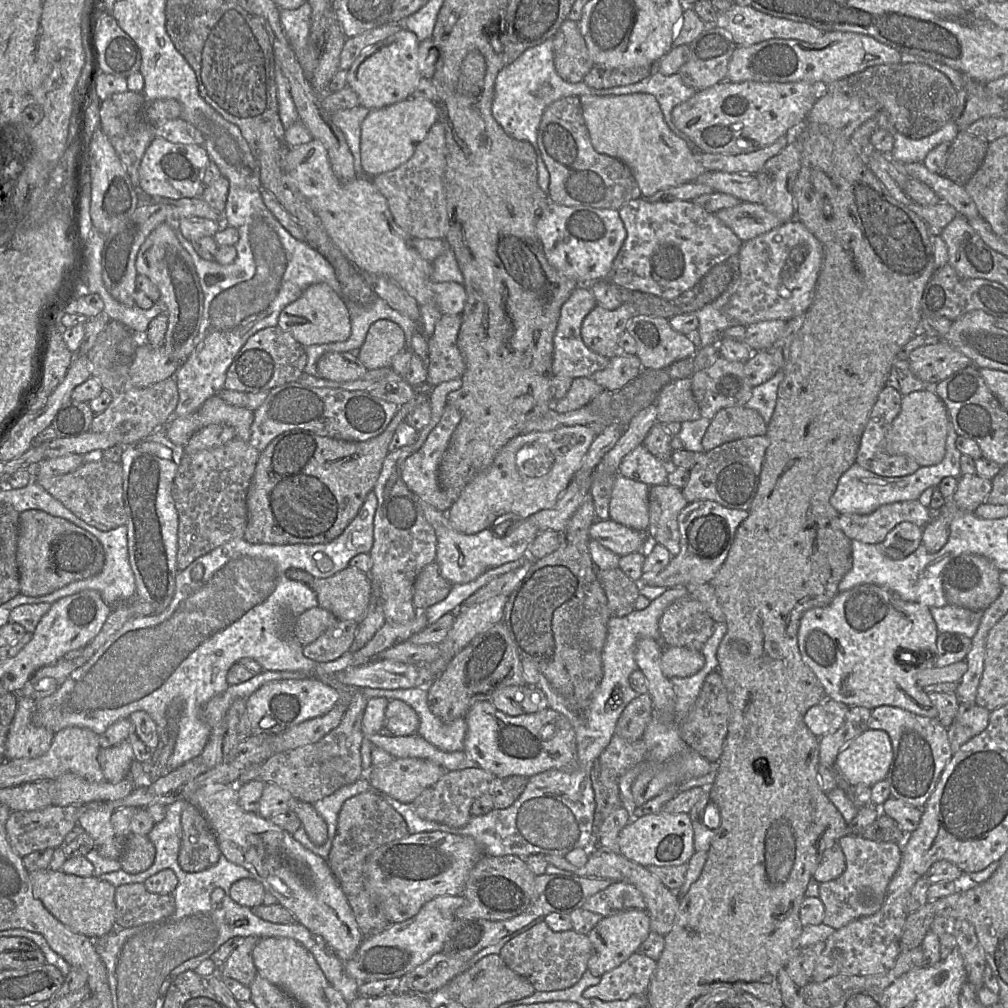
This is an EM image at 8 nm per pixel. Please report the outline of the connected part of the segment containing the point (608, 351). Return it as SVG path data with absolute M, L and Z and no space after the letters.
M622 303L615 310L596 305L582 322L581 337L584 344L593 352L611 358L619 352L619 337L635 315L630 304Z

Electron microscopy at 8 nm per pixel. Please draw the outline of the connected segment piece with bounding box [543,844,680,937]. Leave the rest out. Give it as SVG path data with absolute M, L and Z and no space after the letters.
M597 844L589 849L588 860L582 867L572 865L565 857L555 855L543 856L548 864L579 876L611 879L615 882L622 881L634 885L644 898L646 904L645 911L648 913L651 921L651 930L664 937L671 931L678 910L680 897L676 892L667 888L657 877L652 875L646 867L627 859L620 852L614 853L602 850Z

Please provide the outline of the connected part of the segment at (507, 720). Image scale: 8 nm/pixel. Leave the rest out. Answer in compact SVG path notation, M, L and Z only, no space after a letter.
M481 701L471 707L471 714L464 719L467 724L464 752L479 768L492 773L496 778L513 775L532 777L551 769L573 772L579 768L575 731L564 715L550 708L533 714L509 716L498 711L490 701Z

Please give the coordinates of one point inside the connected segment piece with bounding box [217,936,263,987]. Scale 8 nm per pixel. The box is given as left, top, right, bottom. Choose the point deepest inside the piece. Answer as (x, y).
(239, 966)

